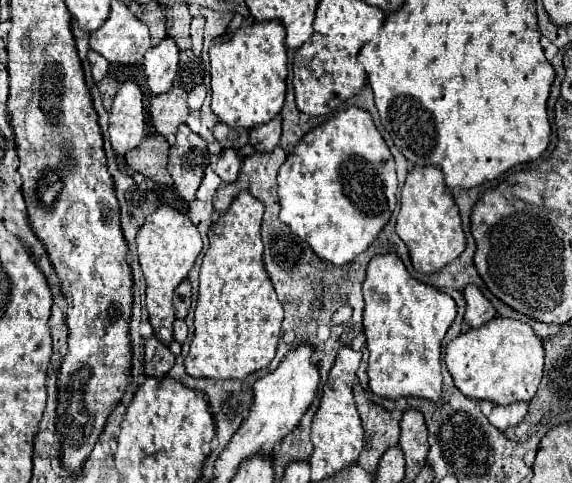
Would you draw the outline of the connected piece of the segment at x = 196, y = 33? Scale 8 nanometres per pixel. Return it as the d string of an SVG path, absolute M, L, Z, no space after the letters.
M194 17L192 25L190 25L190 37L192 37L194 55L200 55L200 51L202 51L202 27L204 27L204 19Z

